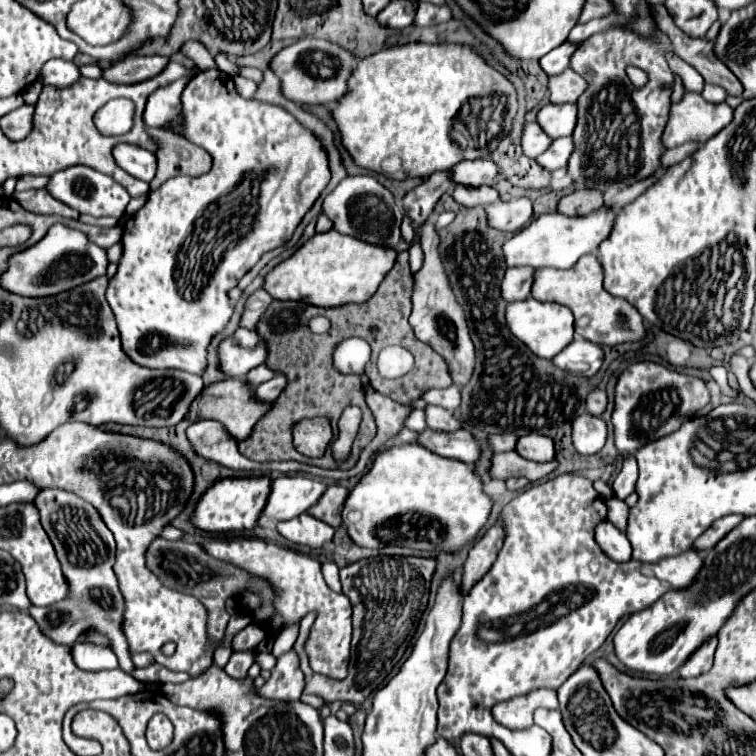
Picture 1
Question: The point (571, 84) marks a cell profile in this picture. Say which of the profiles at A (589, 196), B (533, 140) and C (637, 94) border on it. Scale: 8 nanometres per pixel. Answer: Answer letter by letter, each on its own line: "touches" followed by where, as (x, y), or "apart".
A: apart
B: apart
C: touches (583, 79)

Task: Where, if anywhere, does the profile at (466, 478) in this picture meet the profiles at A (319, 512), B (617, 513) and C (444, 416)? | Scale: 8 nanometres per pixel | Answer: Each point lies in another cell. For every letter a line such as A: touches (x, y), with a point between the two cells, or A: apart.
A: touches (342, 507)
B: apart
C: apart

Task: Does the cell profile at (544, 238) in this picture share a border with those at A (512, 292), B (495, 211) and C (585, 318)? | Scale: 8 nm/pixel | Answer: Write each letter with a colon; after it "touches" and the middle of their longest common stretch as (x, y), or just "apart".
A: touches (522, 266)
B: touches (521, 228)
C: touches (565, 268)

